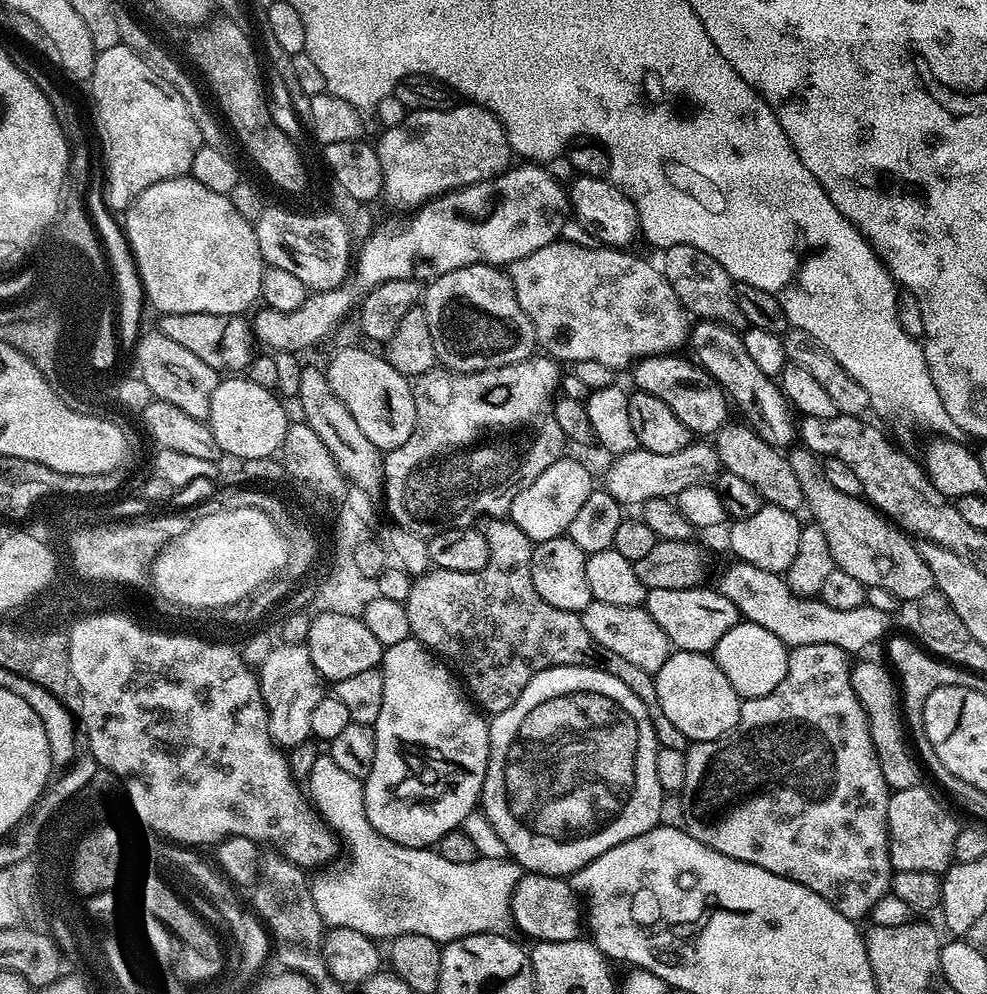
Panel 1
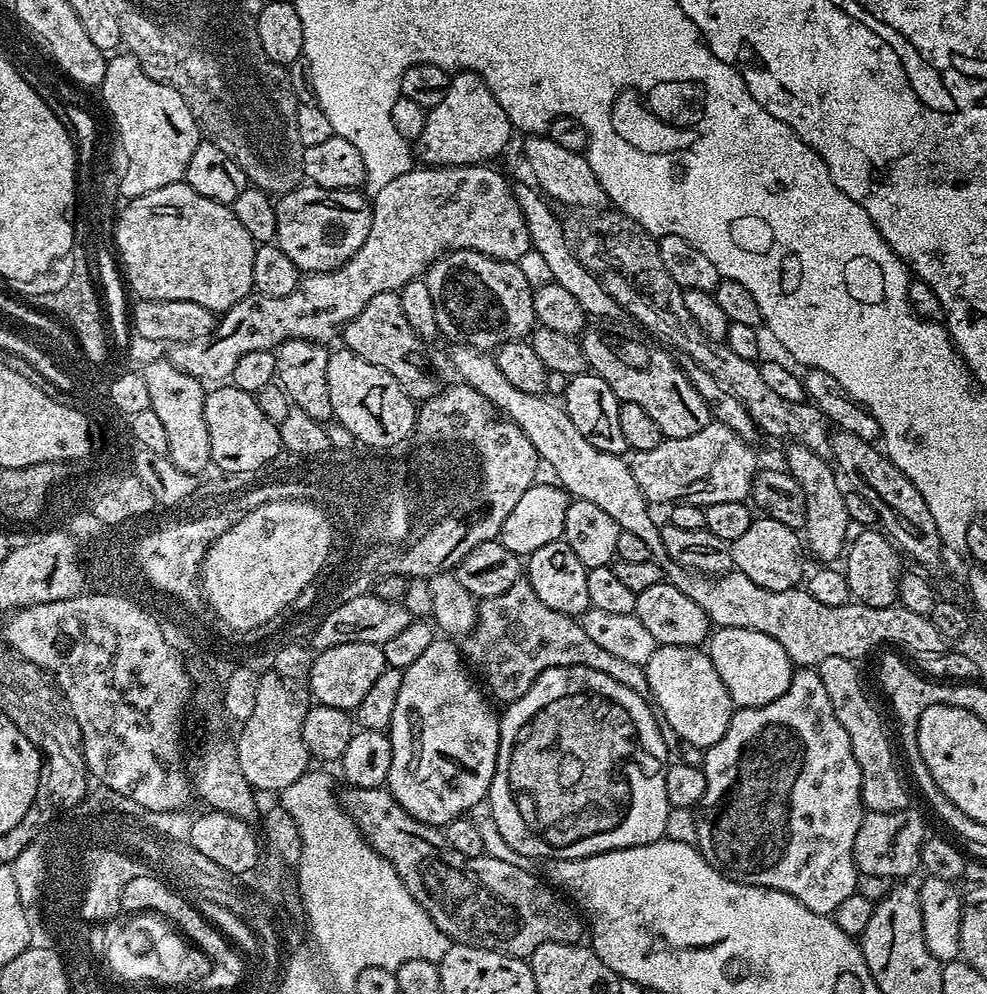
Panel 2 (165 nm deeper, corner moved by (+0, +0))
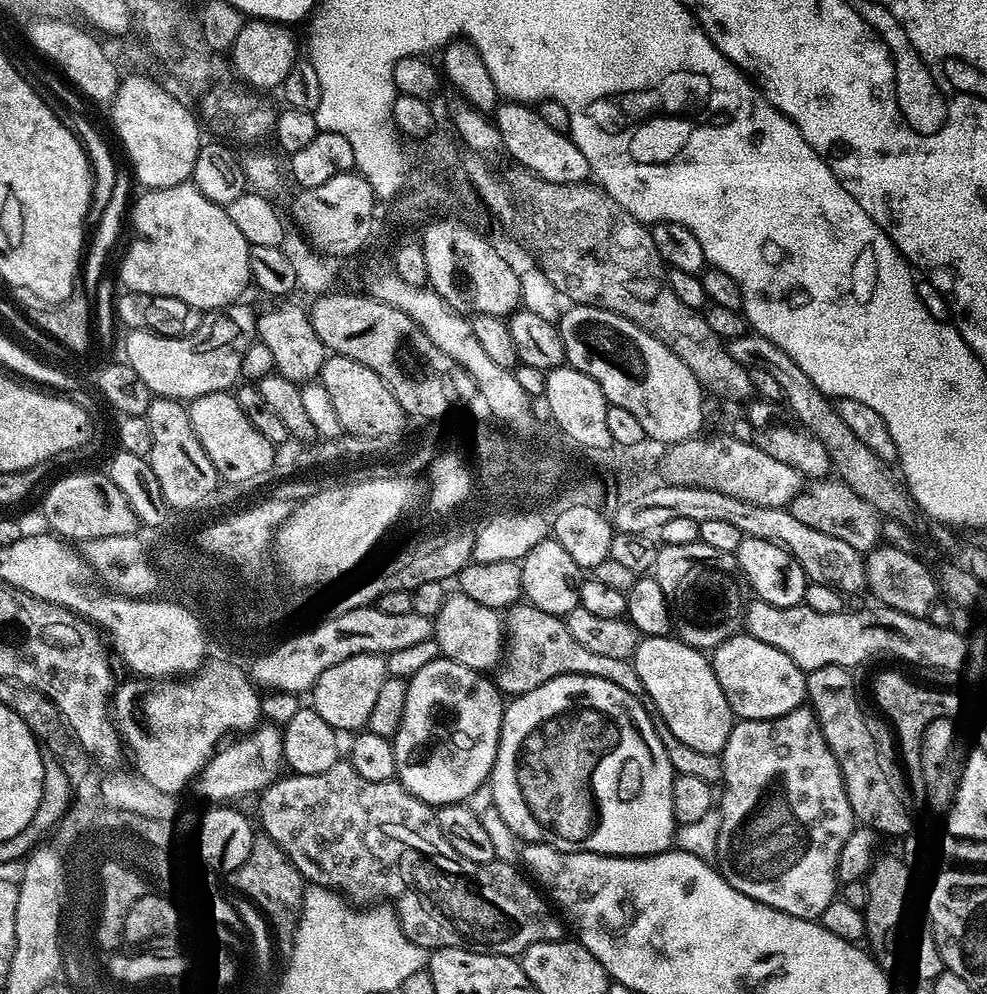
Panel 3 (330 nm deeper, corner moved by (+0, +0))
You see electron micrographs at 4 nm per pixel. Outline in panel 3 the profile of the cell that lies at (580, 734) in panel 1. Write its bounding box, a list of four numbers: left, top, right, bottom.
[490,676,677,856]

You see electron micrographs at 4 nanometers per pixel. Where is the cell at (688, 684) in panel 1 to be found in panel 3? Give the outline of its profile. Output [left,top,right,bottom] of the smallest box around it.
[634,635,734,754]

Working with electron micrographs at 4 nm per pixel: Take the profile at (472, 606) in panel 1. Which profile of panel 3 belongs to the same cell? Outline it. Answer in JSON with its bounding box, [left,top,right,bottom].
[498,602,724,786]

